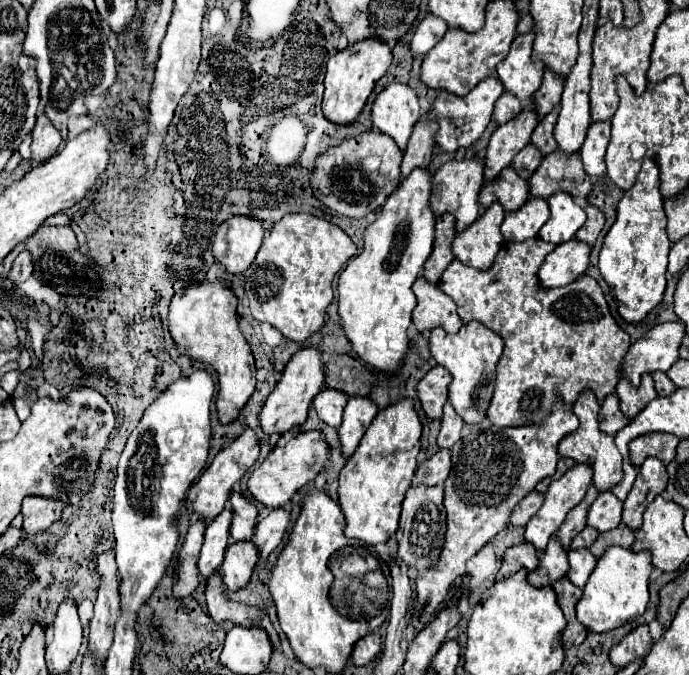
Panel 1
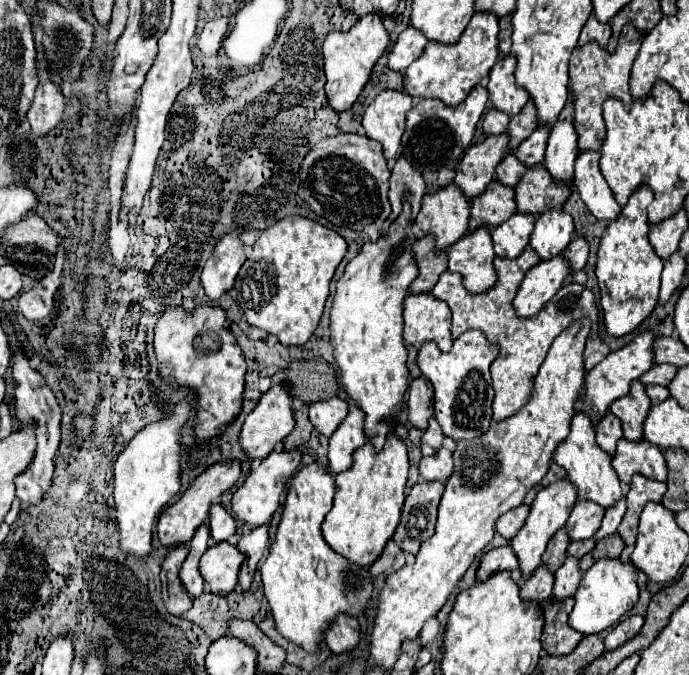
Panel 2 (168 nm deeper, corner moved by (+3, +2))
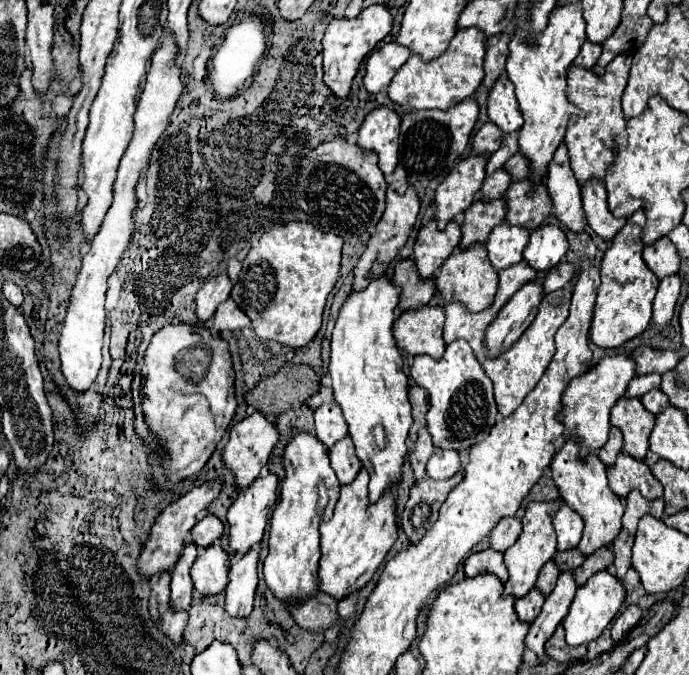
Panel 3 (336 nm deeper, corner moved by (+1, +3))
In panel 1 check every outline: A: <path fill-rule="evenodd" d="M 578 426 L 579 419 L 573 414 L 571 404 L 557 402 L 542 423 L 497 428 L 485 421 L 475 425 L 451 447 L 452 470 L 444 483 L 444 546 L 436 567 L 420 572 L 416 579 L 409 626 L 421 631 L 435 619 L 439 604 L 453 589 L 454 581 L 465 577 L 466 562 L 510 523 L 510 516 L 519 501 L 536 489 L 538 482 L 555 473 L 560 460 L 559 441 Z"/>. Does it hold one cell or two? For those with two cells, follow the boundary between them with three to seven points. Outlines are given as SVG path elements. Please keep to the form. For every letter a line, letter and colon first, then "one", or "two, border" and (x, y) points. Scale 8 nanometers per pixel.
A: one

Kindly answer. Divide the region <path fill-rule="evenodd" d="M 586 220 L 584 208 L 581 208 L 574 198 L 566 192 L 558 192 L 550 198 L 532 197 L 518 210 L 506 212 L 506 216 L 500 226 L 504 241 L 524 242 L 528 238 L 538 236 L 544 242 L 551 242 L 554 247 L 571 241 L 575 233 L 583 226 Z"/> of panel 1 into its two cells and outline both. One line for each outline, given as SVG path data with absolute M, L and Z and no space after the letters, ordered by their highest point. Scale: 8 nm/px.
M558 192L548 198L550 218L538 232L544 242L551 242L554 247L571 241L575 233L586 220L584 208L566 192Z
M532 197L518 210L506 212L500 226L504 241L524 242L538 236L539 230L550 218L548 198Z

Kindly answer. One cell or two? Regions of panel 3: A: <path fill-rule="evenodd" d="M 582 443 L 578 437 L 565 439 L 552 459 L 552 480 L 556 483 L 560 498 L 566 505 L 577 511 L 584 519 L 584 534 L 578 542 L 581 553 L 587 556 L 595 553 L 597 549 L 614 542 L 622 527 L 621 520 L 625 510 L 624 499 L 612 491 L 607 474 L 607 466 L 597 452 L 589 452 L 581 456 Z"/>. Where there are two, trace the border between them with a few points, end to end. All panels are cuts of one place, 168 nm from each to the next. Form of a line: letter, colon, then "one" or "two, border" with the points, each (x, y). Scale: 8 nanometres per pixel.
A: one

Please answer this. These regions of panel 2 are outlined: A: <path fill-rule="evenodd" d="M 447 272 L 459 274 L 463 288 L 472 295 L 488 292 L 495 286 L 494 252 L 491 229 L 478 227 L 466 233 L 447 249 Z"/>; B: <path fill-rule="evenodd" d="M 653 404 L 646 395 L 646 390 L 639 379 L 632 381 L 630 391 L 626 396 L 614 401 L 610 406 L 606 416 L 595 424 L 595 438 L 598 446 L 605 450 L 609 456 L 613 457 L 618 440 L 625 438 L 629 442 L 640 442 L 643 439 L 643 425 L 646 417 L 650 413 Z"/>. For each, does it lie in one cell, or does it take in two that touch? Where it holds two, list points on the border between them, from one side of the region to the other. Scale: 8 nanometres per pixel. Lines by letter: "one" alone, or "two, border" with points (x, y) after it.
A: one
B: two, border (609, 412), (620, 422), (623, 436)

